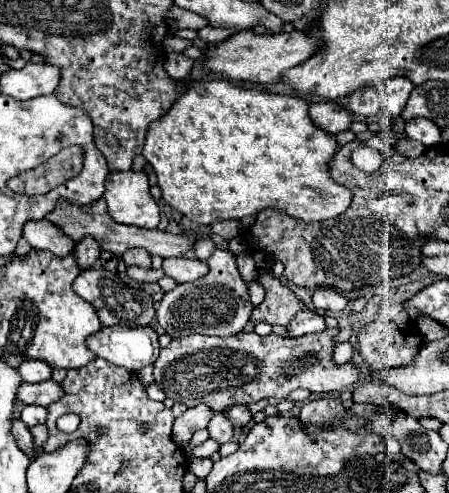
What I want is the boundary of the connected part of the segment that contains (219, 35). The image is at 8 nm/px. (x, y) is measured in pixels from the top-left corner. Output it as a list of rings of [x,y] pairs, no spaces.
[[[205,27],[205,29],[199,29],[197,33],[199,33],[199,39],[203,39],[203,41],[221,41],[221,39],[227,39],[229,35],[233,35],[235,31],[233,29],[209,29],[209,27]]]

